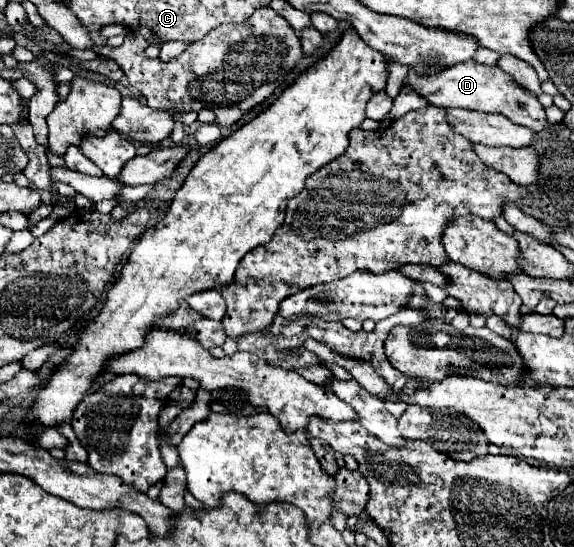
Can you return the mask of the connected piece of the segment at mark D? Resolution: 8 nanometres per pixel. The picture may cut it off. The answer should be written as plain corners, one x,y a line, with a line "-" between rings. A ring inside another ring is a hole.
468,60
468,62
458,62
454,66
448,66
446,70
436,74
418,74
416,70
410,70
408,76
404,78
404,86
406,84
434,106
504,114
512,122
528,126
534,132
542,132
550,128
550,122
546,120
546,112
538,102
538,98
528,94
528,90
520,90
520,86
516,86
512,78
508,78
508,74
504,74
496,66
486,66
486,64

